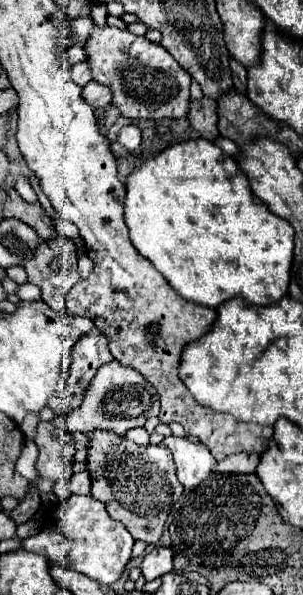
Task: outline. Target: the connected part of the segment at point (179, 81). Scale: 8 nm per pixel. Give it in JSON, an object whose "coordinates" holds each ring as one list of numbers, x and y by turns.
{"coordinates":[[106,25,102,29,92,29,86,51,94,81,112,87,112,101,122,115,130,119,178,119,188,115,192,77,162,45]]}

